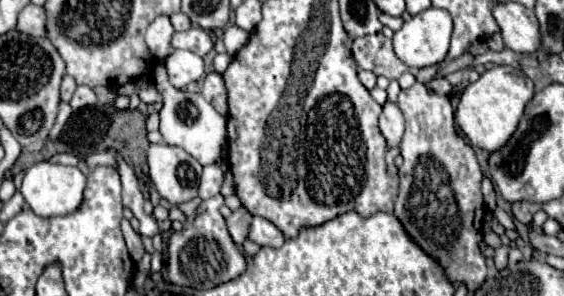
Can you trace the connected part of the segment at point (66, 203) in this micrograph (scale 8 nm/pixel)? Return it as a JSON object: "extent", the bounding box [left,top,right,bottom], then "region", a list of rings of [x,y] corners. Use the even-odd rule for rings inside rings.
{"extent":[21,153,87,217],"region":[[[61,153],[53,155],[49,161],[41,161],[25,171],[21,193],[27,201],[27,205],[41,217],[61,217],[69,215],[79,209],[83,203],[83,193],[87,187],[87,175],[79,169],[79,157],[74,153]],[[61,163],[61,165],[53,165]]]}

